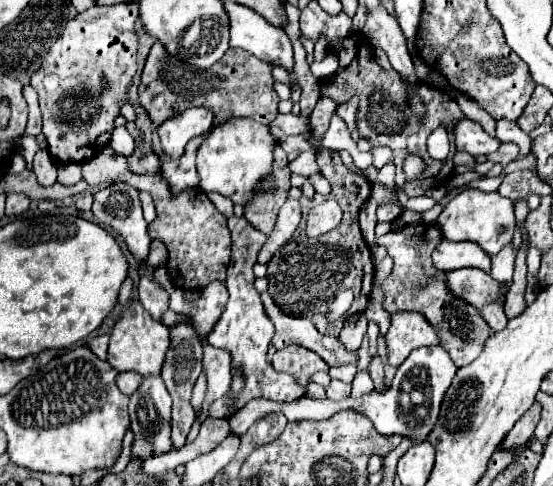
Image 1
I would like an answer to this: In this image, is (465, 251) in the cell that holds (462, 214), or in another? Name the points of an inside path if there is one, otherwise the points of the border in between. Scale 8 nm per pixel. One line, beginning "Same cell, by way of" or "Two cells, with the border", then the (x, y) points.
Two cells, with the border (444, 238), (454, 242), (472, 241), (473, 243), (479, 245), (479, 247), (482, 247), (491, 256)

